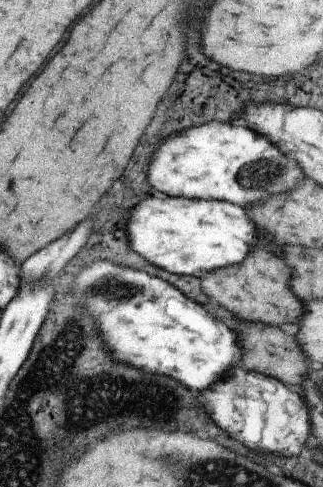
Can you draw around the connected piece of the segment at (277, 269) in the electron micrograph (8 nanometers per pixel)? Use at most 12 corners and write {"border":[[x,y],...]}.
{"border":[[265,242],[238,265],[199,275],[207,299],[240,321],[296,323],[302,302]]}

